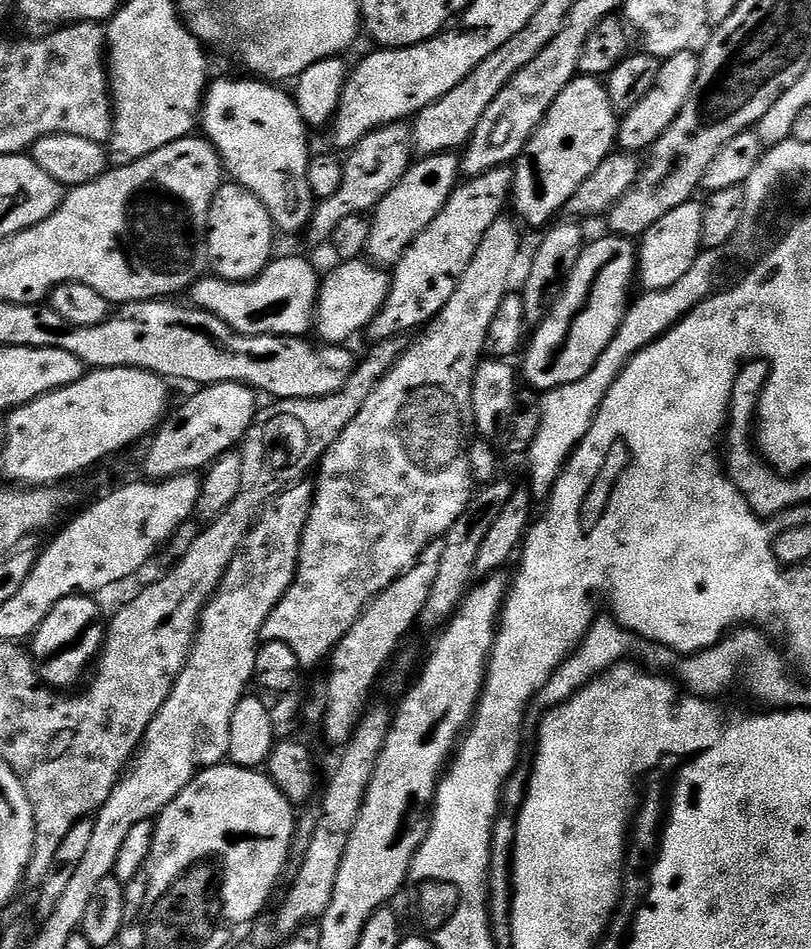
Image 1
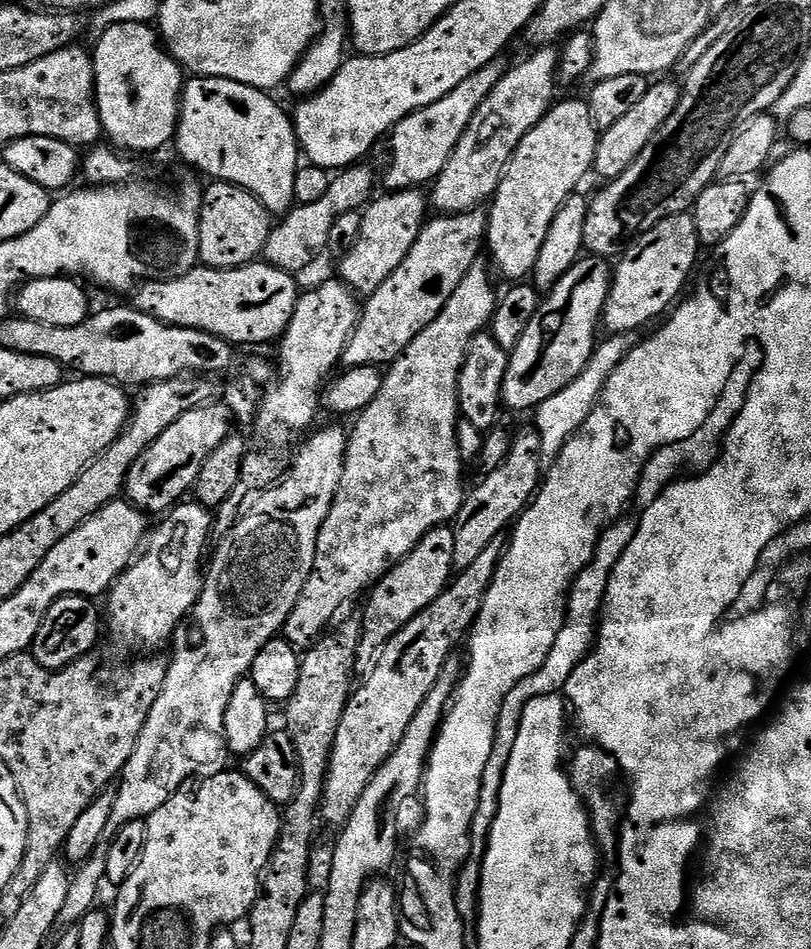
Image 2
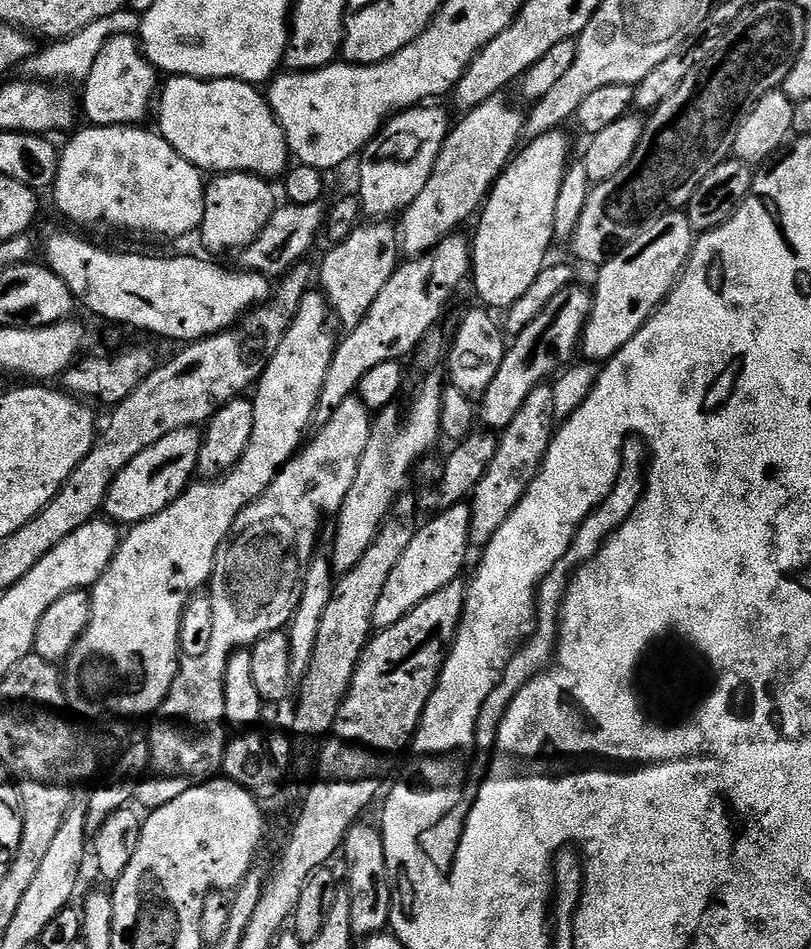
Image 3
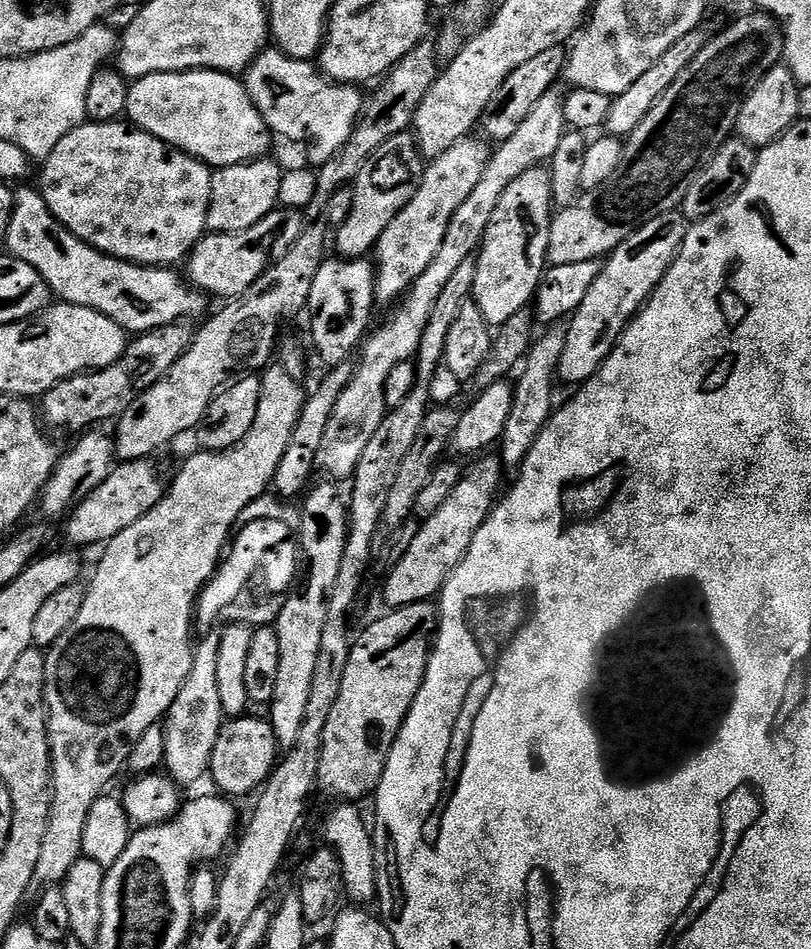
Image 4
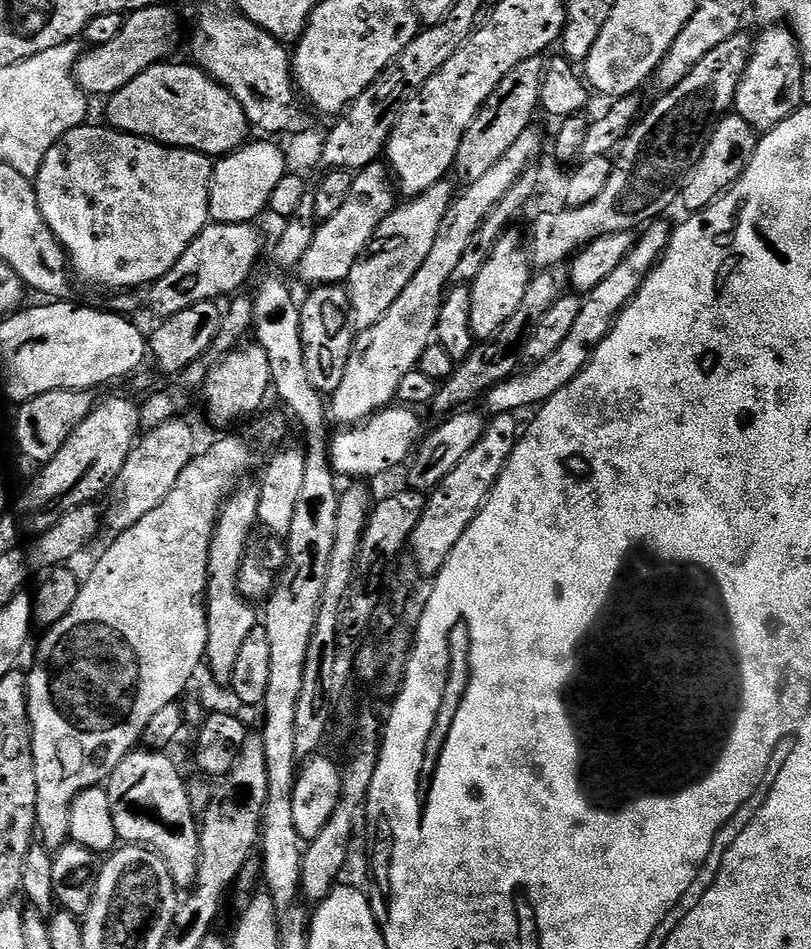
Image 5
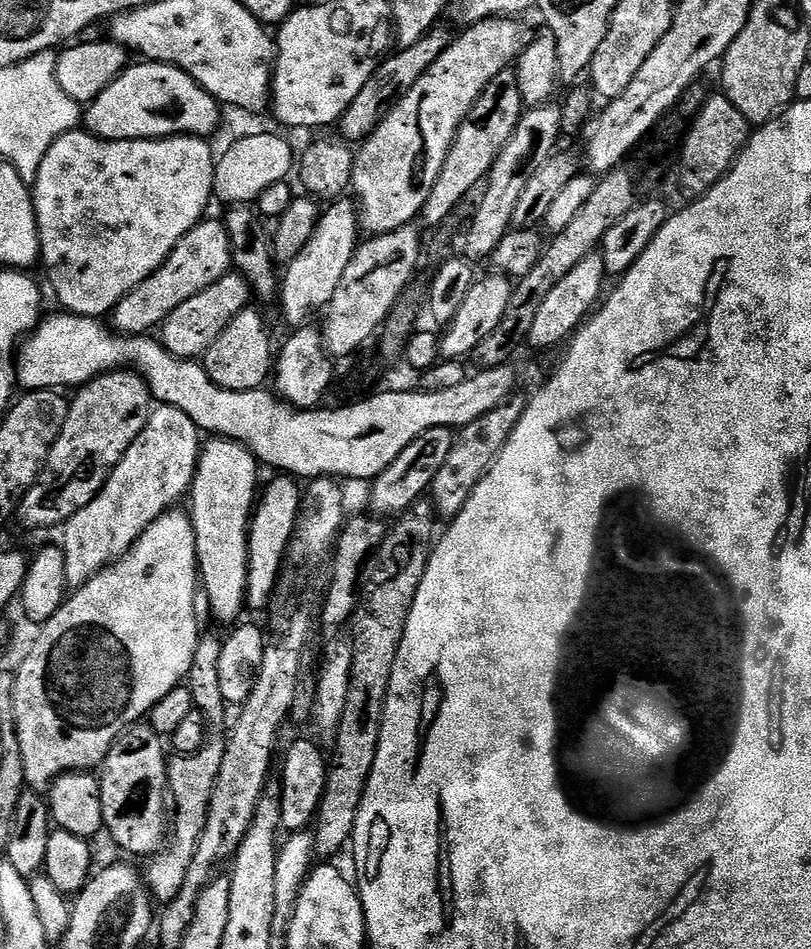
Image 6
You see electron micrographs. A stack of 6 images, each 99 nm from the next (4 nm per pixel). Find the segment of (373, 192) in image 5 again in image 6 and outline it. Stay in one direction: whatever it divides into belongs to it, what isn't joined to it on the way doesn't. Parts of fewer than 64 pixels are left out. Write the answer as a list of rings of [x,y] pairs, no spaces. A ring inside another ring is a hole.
[[[345,202],[331,205],[329,212],[325,211],[316,223],[310,242],[287,265],[288,273],[283,273],[279,300],[284,306],[284,320],[289,329],[299,330],[309,323],[308,320],[316,311],[327,309],[334,298],[334,290],[342,282],[342,274],[346,274],[346,266],[354,258],[358,245],[362,240],[362,228],[358,223],[358,212]]]

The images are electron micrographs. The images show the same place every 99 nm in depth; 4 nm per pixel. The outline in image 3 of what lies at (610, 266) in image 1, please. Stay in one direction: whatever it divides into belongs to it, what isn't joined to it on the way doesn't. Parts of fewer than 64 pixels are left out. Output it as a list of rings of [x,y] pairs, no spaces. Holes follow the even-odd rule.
[[[578,286],[567,287],[555,294],[542,312],[520,334],[514,337],[507,345],[507,352],[502,358],[498,374],[495,375],[493,382],[490,383],[478,404],[478,420],[485,429],[503,430],[506,426],[510,426],[510,422],[514,418],[514,414],[518,414],[522,402],[526,402],[530,390],[534,390],[538,384],[545,383],[549,378],[555,377],[557,373],[573,363],[572,355],[575,352],[577,355],[580,338],[584,335],[584,323],[587,322],[591,313],[592,292],[589,289],[578,288]]]

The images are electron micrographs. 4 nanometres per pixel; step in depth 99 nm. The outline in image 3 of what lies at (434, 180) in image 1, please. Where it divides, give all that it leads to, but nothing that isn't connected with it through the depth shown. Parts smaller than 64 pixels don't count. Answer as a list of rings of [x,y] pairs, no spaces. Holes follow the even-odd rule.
[[[392,222],[361,223],[344,241],[331,245],[328,250],[320,268],[318,264],[318,288],[328,301],[335,323],[340,323],[344,330],[351,330],[358,326],[358,322],[362,322],[366,310],[374,306],[374,298],[382,294],[382,286],[390,282],[401,263],[397,225]]]

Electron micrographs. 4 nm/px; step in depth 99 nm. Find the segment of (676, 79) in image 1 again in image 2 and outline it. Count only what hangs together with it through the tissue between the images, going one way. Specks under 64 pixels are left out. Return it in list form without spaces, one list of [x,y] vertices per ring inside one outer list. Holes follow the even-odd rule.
[[[668,78],[657,79],[660,80],[657,84],[656,81],[649,83],[644,97],[622,119],[614,122],[614,126],[600,132],[600,145],[596,151],[594,172],[595,175],[601,176],[601,181],[616,180],[626,170],[630,170],[630,166],[634,166],[638,154],[642,154],[642,150],[646,150],[650,138],[654,138],[660,125],[664,124],[666,118],[670,118],[670,114],[674,114],[674,110],[680,105],[681,85],[664,79]]]

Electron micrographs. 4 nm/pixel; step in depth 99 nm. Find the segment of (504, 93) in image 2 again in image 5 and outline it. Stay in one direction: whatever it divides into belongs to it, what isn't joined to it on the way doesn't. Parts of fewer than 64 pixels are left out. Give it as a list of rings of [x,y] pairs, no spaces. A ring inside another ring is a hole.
[[[445,178],[420,196],[401,203],[378,226],[360,261],[352,267],[346,281],[350,301],[350,319],[357,329],[363,330],[379,322],[386,310],[394,306],[398,294],[410,286],[410,278],[418,274],[418,266],[426,262],[426,254],[438,238],[438,226],[450,210],[454,199],[451,179]]]

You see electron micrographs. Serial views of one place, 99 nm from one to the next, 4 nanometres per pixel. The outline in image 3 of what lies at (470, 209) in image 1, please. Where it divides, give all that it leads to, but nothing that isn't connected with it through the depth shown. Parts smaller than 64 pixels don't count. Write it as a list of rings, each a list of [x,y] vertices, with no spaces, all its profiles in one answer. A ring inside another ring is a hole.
[[[453,234],[439,240],[432,249],[405,259],[395,274],[382,286],[382,294],[374,298],[374,306],[366,310],[362,322],[339,341],[332,356],[326,382],[322,382],[320,402],[312,416],[312,424],[330,422],[334,410],[342,402],[353,399],[360,380],[374,366],[391,360],[403,361],[421,347],[424,335],[435,326],[460,283],[469,279],[472,271],[472,246],[469,237]]]

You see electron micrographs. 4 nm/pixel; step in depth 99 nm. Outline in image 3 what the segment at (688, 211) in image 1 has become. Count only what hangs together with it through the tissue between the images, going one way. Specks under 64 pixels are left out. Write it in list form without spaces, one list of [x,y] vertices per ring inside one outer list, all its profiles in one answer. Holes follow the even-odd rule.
[[[683,211],[667,212],[662,218],[653,220],[644,225],[639,232],[633,235],[606,263],[599,265],[596,276],[596,288],[592,292],[592,313],[584,323],[584,335],[580,338],[580,348],[583,359],[588,362],[607,362],[612,359],[638,330],[664,303],[664,299],[672,293],[672,287],[680,279],[684,268],[688,265],[688,255],[692,253],[694,233],[687,215]]]

